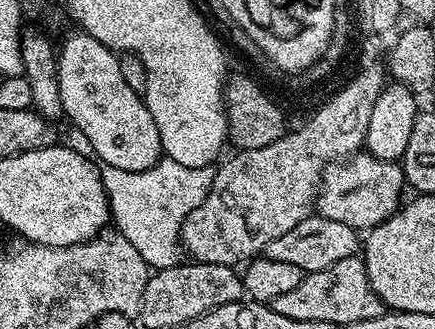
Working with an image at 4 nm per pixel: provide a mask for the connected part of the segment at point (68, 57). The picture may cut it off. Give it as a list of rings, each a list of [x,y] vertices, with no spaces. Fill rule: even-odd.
[[[81,34],[67,36],[57,47],[59,97],[63,100],[64,118],[87,136],[94,156],[104,166],[124,171],[151,169],[163,157],[155,117],[151,117],[144,98],[123,78],[118,52],[103,46],[94,35]]]

